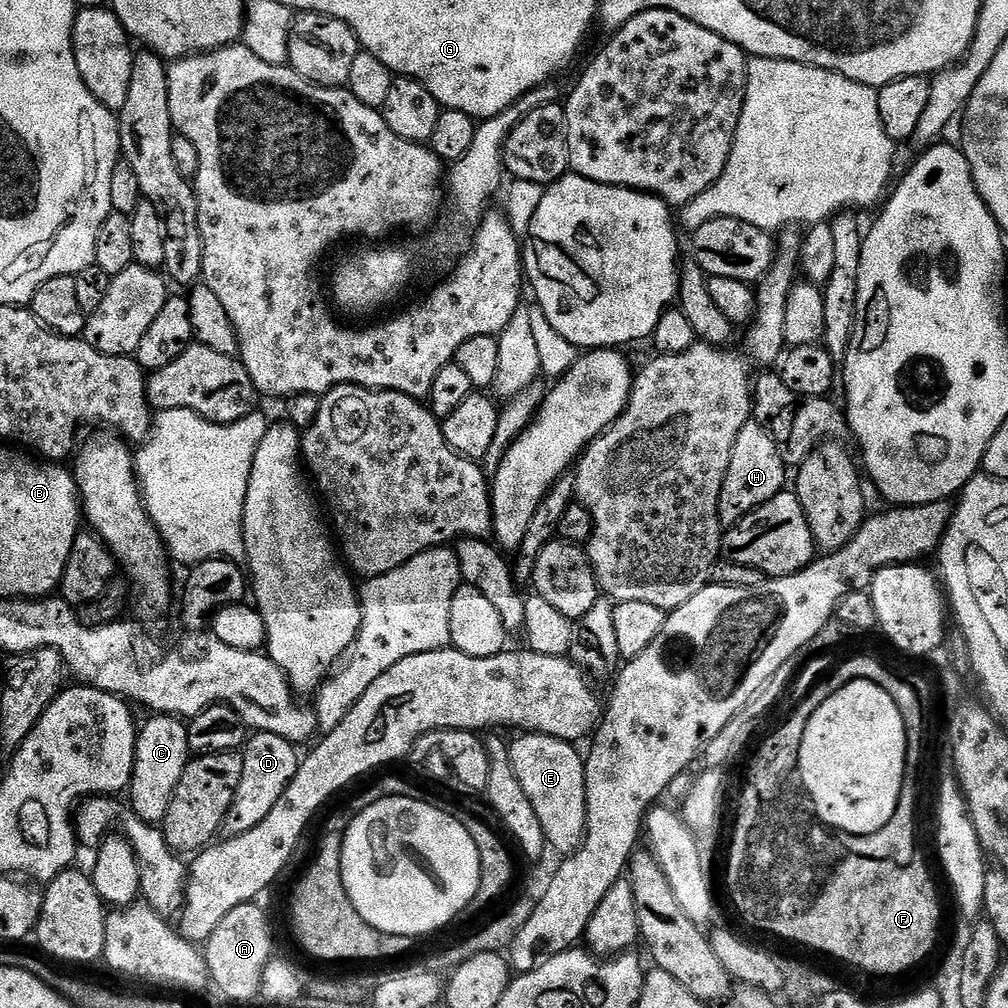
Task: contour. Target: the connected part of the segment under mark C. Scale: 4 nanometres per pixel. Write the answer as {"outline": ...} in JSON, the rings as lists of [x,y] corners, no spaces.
{"outline":[[[152,714],[147,718],[149,720],[145,724],[141,723],[136,733],[136,761],[130,785],[130,811],[138,814],[138,818],[148,824],[160,826],[166,818],[166,810],[170,810],[170,798],[174,798],[178,778],[182,778],[190,759],[188,725],[179,716]]]}

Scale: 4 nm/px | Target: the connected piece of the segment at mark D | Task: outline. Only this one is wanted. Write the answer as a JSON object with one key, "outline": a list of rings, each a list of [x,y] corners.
{"outline":[[[256,732],[249,735],[242,755],[242,778],[236,787],[234,798],[230,802],[230,810],[224,818],[223,831],[228,836],[246,834],[246,830],[254,830],[270,810],[274,810],[278,798],[282,798],[282,790],[290,786],[294,774],[298,770],[302,756],[297,745],[291,744],[286,738],[278,738],[278,734]]]}

